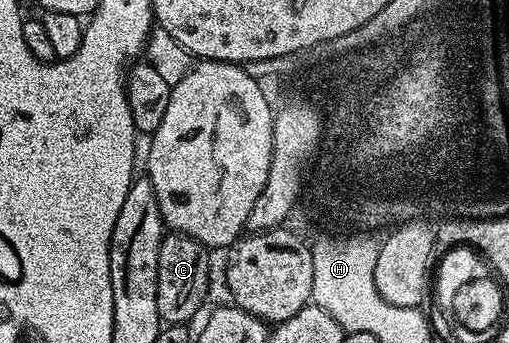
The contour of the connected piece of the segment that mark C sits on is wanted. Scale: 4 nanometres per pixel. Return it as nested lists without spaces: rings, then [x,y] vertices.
[[[170,233],[163,238],[156,281],[156,305],[163,324],[189,324],[189,319],[201,309],[206,299],[206,286],[210,283],[210,259],[206,255],[209,255],[207,248],[187,235]]]

